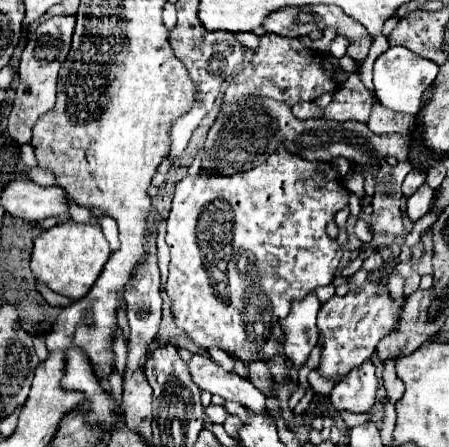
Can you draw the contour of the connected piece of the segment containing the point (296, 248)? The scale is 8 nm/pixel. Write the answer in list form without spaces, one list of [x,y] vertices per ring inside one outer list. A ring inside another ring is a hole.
[[[283,146],[273,152],[265,164],[261,164],[259,168],[253,168],[251,172],[243,172],[243,174],[233,174],[233,176],[185,176],[177,188],[175,188],[175,196],[173,196],[173,204],[171,204],[171,212],[167,218],[167,244],[171,250],[171,262],[169,262],[169,280],[167,280],[167,296],[171,298],[171,308],[173,308],[173,316],[179,328],[183,328],[189,338],[197,344],[201,344],[203,348],[209,346],[217,346],[221,350],[225,350],[227,354],[239,356],[243,362],[249,360],[269,360],[271,354],[277,352],[277,348],[281,346],[281,328],[279,322],[289,314],[289,304],[291,300],[297,298],[305,298],[309,292],[313,292],[319,286],[327,286],[331,284],[337,266],[341,262],[341,248],[339,244],[327,236],[325,226],[327,222],[331,222],[335,218],[335,214],[347,206],[347,198],[349,198],[349,190],[343,188],[341,178],[333,172],[331,164],[325,162],[309,162],[303,160],[299,156],[289,154]]]

